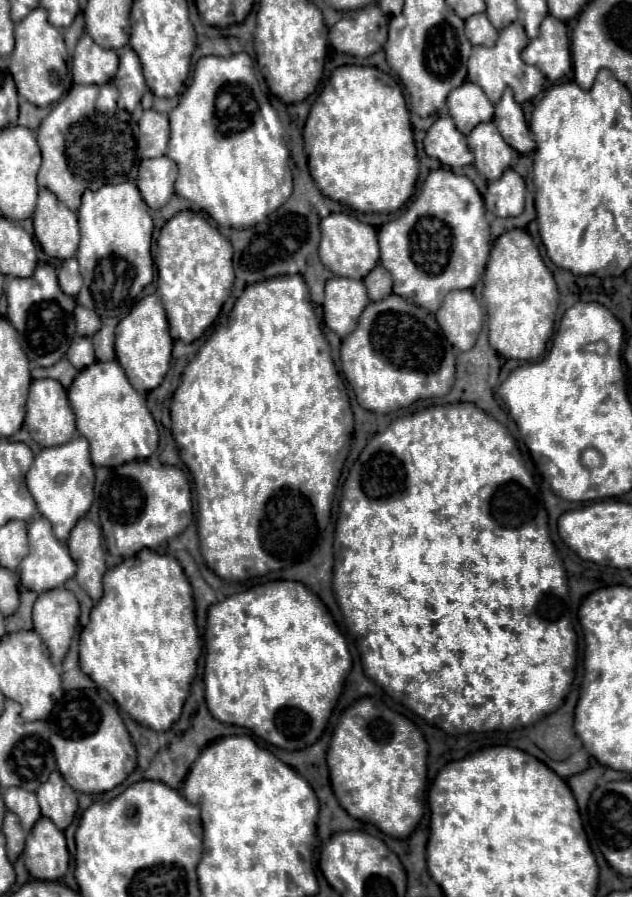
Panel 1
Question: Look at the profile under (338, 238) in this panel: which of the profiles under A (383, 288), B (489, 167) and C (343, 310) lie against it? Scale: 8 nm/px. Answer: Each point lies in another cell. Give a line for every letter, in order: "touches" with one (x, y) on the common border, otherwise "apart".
A: touches (370, 270)
B: apart
C: touches (347, 277)

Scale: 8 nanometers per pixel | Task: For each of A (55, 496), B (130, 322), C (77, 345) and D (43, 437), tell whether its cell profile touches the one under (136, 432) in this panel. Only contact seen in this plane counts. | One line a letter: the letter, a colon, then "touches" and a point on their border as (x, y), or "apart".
A: touches (89, 449)
B: touches (128, 378)
C: touches (86, 366)
D: touches (68, 401)

